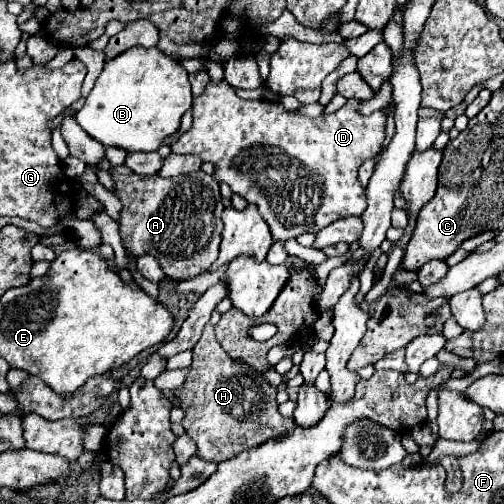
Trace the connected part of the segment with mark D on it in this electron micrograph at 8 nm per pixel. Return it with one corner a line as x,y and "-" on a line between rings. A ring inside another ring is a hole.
211,81
203,97
193,101
193,127
171,145
171,151
179,155
189,153
203,161
211,161
215,165
215,179
219,183
227,183
233,193
257,205
275,241
285,241
301,233
319,233
335,219
361,215
367,207
365,189
357,179
357,167
381,153
387,115
385,111
361,115
359,103
359,99
349,99
339,111
309,119
301,117
299,113
285,111
277,101
239,99
227,81

